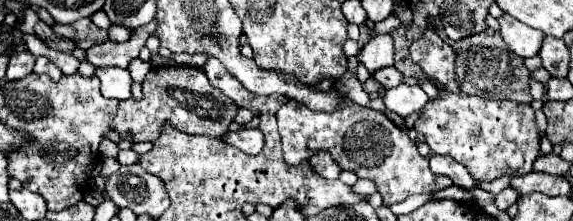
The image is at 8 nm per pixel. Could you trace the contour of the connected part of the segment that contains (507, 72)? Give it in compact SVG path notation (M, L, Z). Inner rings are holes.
M430 21L436 29L436 33L448 41L456 51L456 81L462 85L462 91L470 95L480 95L484 99L510 99L518 103L532 103L532 95L528 89L530 71L524 65L522 57L516 57L508 45L504 45L504 39L496 29L484 29L482 33L476 33L474 37L466 37L460 41L450 41L444 33L440 21Z

